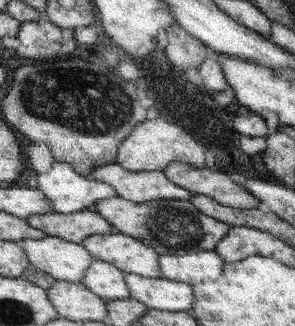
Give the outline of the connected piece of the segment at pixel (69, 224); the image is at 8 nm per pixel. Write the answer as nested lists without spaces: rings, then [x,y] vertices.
[[[82,210],[74,213],[56,213],[50,212],[44,215],[28,216],[25,220],[36,229],[42,230],[46,236],[54,236],[64,238],[64,241],[82,243],[87,237],[93,235],[110,235],[115,233],[114,226],[102,217],[99,213],[89,210]]]

